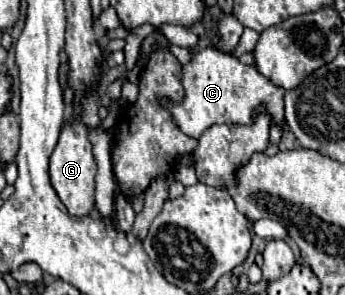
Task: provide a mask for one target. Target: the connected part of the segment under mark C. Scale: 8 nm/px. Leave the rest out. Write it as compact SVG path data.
M213 46L191 52L191 60L181 66L181 84L185 88L181 102L161 96L159 104L171 112L175 126L191 138L199 138L203 130L213 124L249 124L253 108L259 104L267 106L273 122L283 124L285 90L259 74L255 66L241 64L235 56L221 54Z

